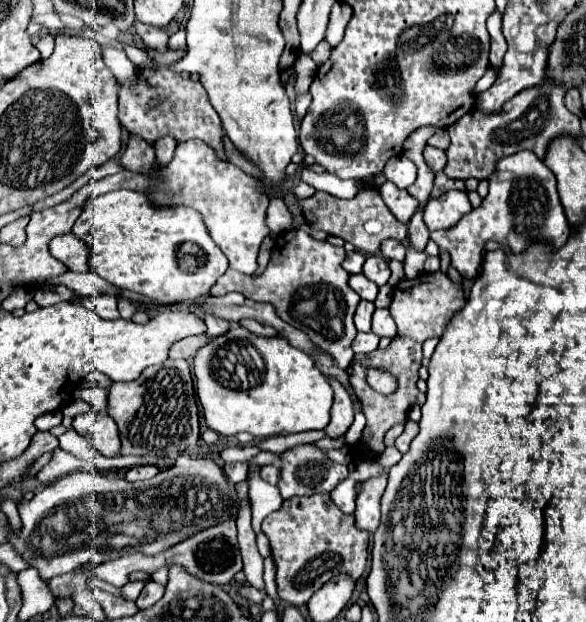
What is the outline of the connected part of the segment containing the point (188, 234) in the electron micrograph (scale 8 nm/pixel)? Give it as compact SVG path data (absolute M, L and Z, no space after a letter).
M112 191L92 197L76 219L72 233L90 249L92 271L108 283L154 297L164 303L192 301L206 295L216 279L228 269L228 259L212 241L202 215L190 207L152 207L152 201L138 191Z

